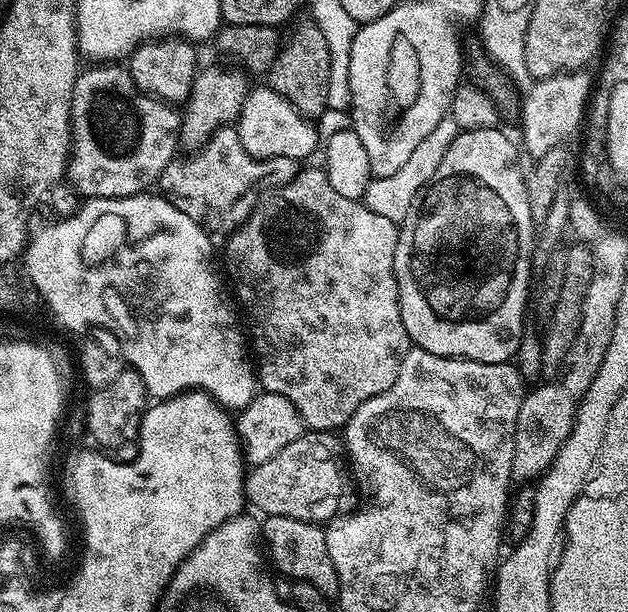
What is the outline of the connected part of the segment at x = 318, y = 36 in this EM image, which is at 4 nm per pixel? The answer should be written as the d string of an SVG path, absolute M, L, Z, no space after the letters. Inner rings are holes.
M311 22L300 24L292 33L286 36L280 48L280 53L266 73L267 87L273 88L294 110L309 118L317 118L323 112L327 113L327 91L330 88L330 51L322 38L322 30Z

